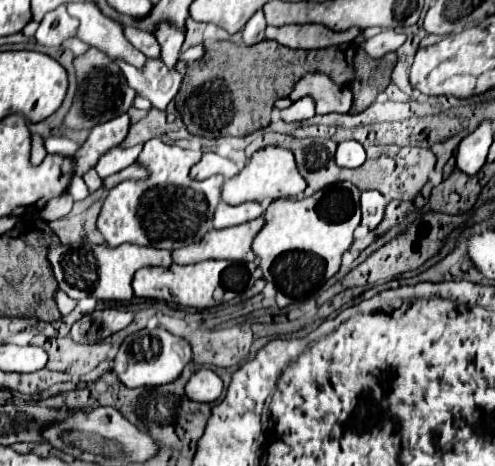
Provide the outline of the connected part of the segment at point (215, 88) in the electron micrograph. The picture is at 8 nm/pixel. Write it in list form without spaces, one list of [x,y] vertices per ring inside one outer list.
[[[270,39],[250,47],[230,41],[204,41],[204,47],[204,57],[188,65],[182,89],[174,99],[186,129],[200,137],[244,137],[266,127],[274,101],[288,97],[296,81],[306,73],[324,73],[344,85],[354,79],[354,69],[342,47],[302,51],[288,49]]]

